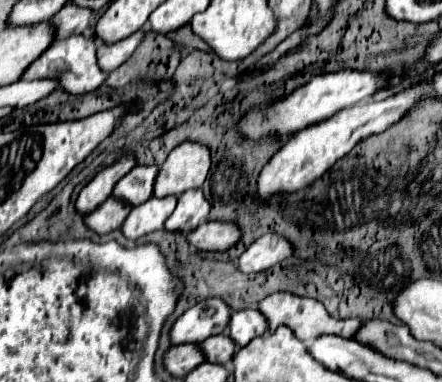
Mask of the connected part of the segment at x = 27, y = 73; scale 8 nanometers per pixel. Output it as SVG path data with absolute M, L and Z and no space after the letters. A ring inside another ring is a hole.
M73 35L65 41L55 41L47 51L43 51L21 75L23 81L35 81L35 79L55 79L61 89L69 93L89 93L101 87L107 79L107 73L103 73L95 59L95 43L87 35Z

